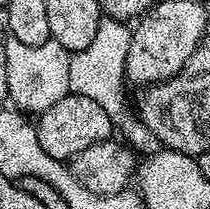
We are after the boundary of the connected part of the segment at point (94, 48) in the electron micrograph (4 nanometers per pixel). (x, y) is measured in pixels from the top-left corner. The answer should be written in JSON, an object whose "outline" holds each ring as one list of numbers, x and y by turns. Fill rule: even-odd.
{"outline":[[101,16,97,35,94,36,86,49,75,52,70,63,70,92,73,95,89,97,98,101,110,118,117,136,137,154,153,155,163,150,158,137,150,132,149,127,139,118,137,112,128,105,126,95,122,92,125,80,125,61,130,49,131,28,123,21,112,17]]}

